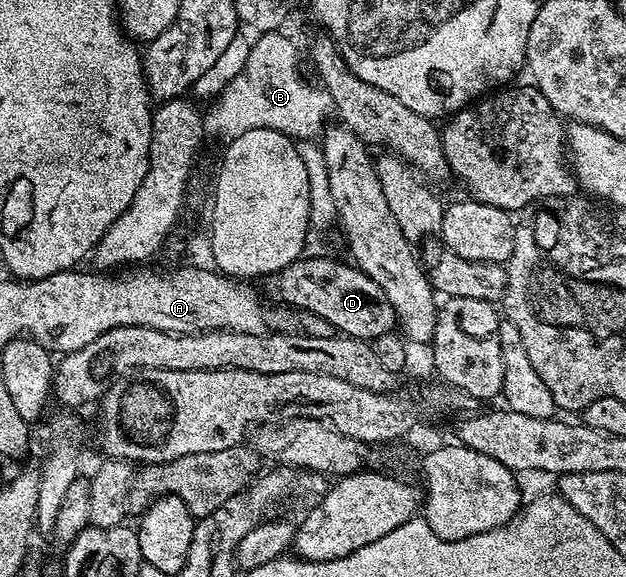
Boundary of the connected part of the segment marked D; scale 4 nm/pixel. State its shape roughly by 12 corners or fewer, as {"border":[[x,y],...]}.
{"border":[[301,256],[263,289],[349,338],[393,333],[382,288],[354,264]]}

